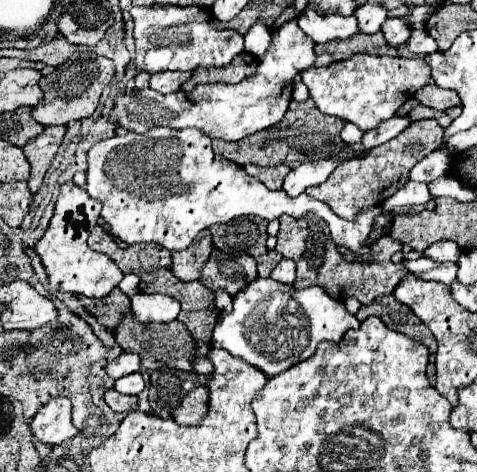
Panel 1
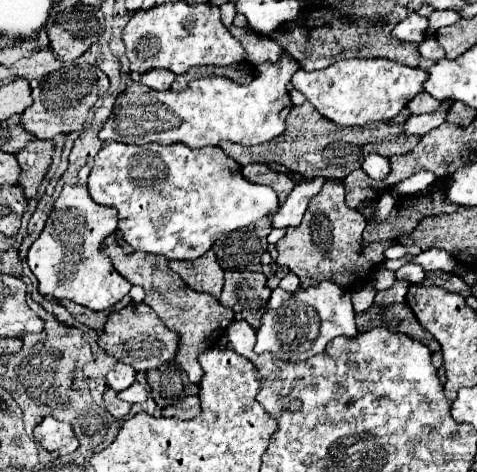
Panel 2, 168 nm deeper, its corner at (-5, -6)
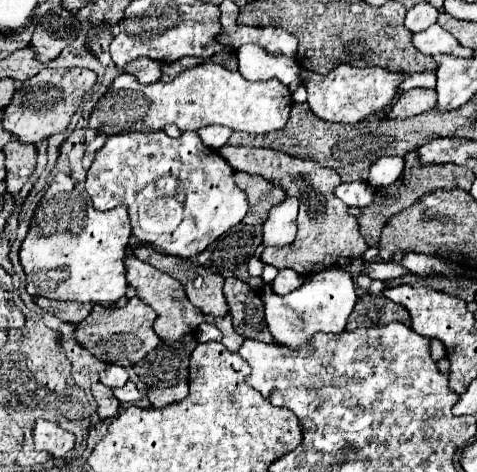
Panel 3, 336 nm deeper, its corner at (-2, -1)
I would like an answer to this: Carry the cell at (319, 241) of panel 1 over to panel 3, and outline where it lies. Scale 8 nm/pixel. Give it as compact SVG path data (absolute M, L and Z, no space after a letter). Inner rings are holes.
M223 146L219 148L219 154L233 166L233 170L245 170L249 174L261 174L263 178L269 178L269 182L277 182L279 186L285 188L285 194L289 196L295 196L301 206L299 206L299 218L297 218L297 236L293 240L293 244L287 244L287 246L269 246L263 250L261 254L261 260L267 262L267 264L273 264L275 268L283 270L283 268L293 268L295 272L299 272L301 276L311 276L313 274L313 266L315 264L323 264L327 268L331 266L337 266L337 260L343 258L341 252L347 250L347 248L361 248L361 250L349 250L349 258L361 258L367 250L369 250L369 244L365 242L365 238L361 236L359 232L359 222L355 216L349 214L349 208L335 196L335 188L341 184L341 178L337 172L333 172L331 168L323 168L319 166L317 162L313 160L301 160L301 158L295 158L295 156L289 156L285 152L277 152L277 150L269 150L269 148L243 148L243 146Z

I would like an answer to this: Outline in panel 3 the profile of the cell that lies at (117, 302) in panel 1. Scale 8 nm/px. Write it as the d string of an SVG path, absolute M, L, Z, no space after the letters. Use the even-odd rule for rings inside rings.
M37 296L35 302L39 304L39 308L43 312L51 312L57 318L71 322L71 324L83 322L95 306L95 304L81 304L81 302L57 302L57 300L49 300L49 298L43 298L43 296L41 298Z

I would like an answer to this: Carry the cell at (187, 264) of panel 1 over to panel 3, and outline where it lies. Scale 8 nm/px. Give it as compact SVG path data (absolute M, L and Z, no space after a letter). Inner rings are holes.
M139 246L133 250L135 256L139 256L143 262L149 262L151 266L171 274L179 282L183 282L183 288L187 292L187 298L203 310L205 314L213 316L225 316L229 312L225 296L223 296L223 278L215 274L213 270L205 266L197 266L191 260L173 258L155 252L151 246Z

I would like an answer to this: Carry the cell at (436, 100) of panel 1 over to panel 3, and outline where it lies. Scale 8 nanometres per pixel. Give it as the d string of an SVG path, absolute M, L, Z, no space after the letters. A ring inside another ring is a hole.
M413 88L407 92L401 92L399 100L393 104L389 118L411 118L423 112L429 112L437 102L437 92L435 90L425 90L425 88Z

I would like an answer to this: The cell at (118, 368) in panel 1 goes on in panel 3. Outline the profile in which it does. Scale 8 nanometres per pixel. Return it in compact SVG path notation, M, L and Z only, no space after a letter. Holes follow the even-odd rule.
M111 364L111 366L107 366L107 370L101 372L101 382L103 382L105 386L109 386L109 388L119 388L119 386L123 386L127 380L129 380L127 370L121 368L121 366L113 366L113 364Z

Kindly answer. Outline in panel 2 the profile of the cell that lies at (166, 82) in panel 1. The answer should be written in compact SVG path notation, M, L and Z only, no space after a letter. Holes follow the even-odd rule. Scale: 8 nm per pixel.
M152 69L142 75L142 83L146 83L154 91L168 91L174 79L176 79L176 75L172 71L164 71L164 69Z

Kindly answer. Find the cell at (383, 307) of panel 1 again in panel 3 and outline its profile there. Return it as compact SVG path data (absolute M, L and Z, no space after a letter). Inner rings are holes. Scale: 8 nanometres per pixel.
M359 296L353 314L349 316L347 330L355 330L361 326L383 326L389 322L401 322L411 326L411 316L405 306L391 302L385 296Z

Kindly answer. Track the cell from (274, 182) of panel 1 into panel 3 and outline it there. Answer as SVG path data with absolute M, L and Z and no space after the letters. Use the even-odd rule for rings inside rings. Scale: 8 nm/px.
M235 172L235 182L247 192L249 214L243 218L245 224L263 224L269 210L285 198L285 190L273 182L267 182L261 176L247 172Z

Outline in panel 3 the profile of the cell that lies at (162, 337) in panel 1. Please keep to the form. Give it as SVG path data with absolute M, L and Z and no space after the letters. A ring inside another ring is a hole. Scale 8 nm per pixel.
M137 296L131 298L123 308L105 308L105 306L93 306L91 314L85 318L85 322L77 324L75 338L81 346L85 346L93 356L107 364L119 364L119 366L135 366L141 358L145 358L151 350L159 346L159 336L153 330L155 312L151 306L147 306Z

